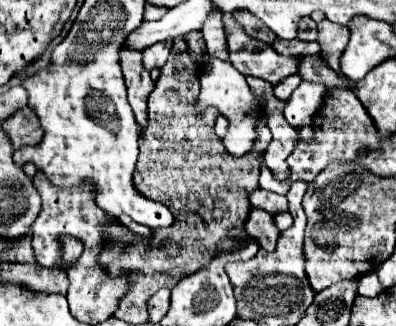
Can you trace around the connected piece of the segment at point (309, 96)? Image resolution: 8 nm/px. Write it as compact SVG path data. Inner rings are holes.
M301 82L295 92L291 94L291 100L287 102L283 116L285 120L299 130L299 134L303 134L303 138L307 138L307 134L311 134L311 130L307 130L307 118L311 118L311 114L315 114L315 106L319 106L319 98L323 98L323 84L317 82Z

